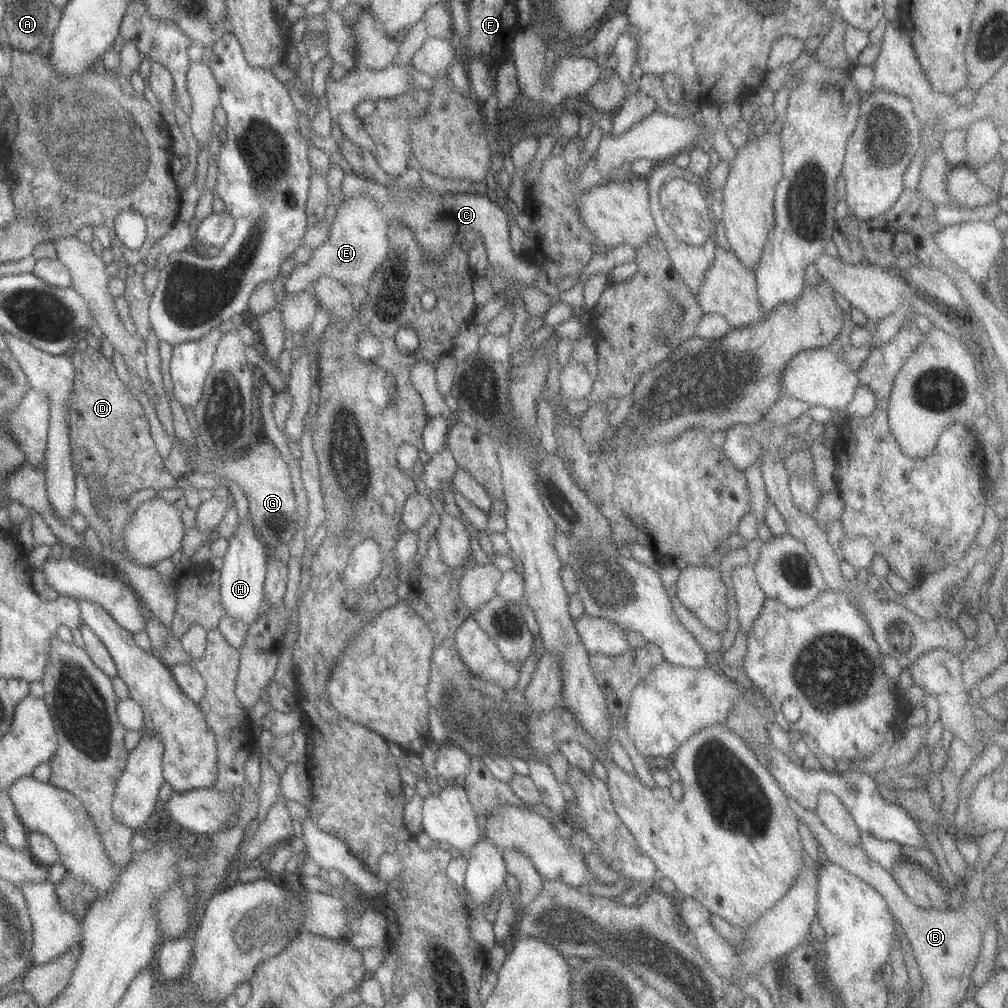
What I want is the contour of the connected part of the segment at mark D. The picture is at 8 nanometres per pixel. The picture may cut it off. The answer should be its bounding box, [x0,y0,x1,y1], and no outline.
[69,346,177,502]

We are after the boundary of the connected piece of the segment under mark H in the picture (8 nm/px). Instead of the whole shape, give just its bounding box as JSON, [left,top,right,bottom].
[218,514,267,626]

